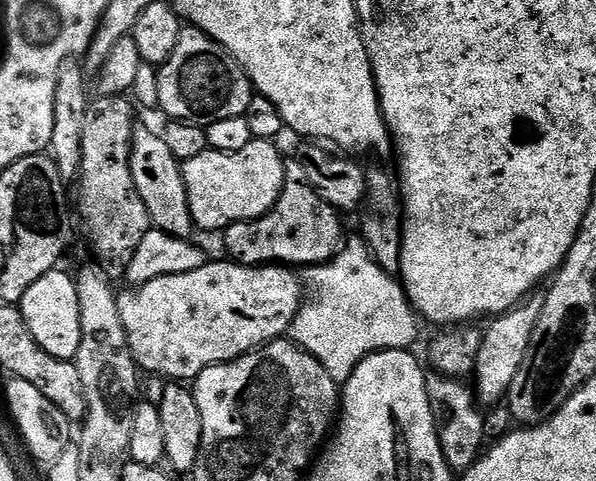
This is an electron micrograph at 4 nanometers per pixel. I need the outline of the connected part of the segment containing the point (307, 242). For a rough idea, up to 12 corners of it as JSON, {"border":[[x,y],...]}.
{"border":[[286,161],[271,211],[222,229],[236,264],[325,264],[344,217]]}

